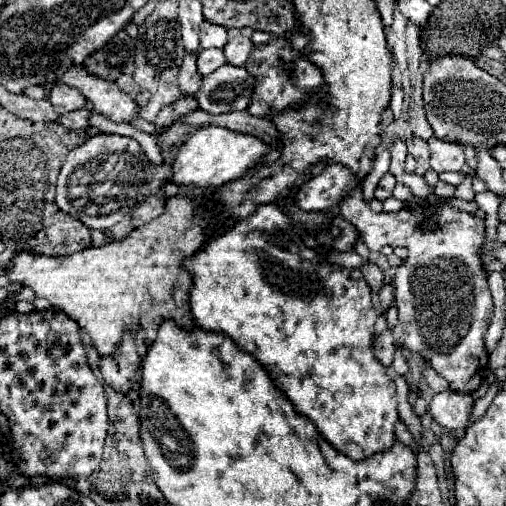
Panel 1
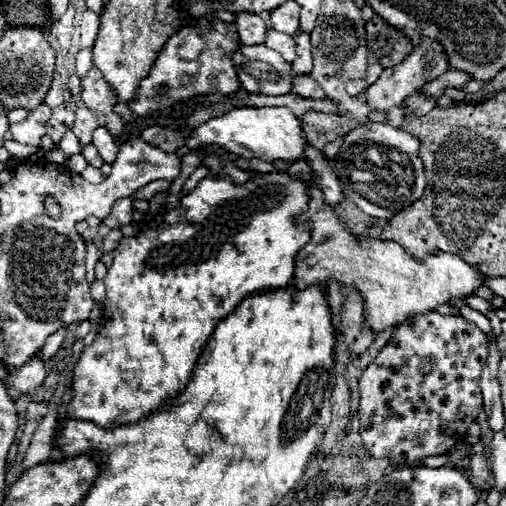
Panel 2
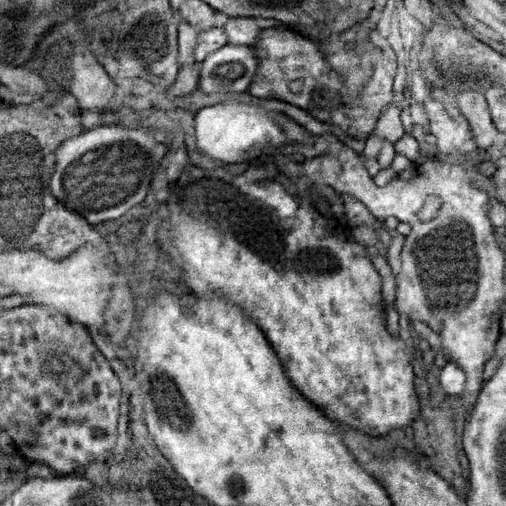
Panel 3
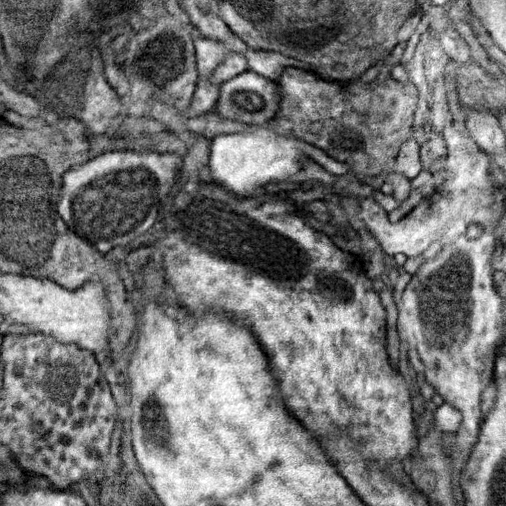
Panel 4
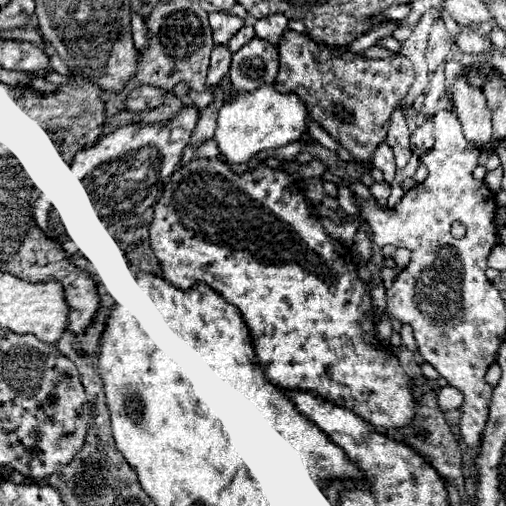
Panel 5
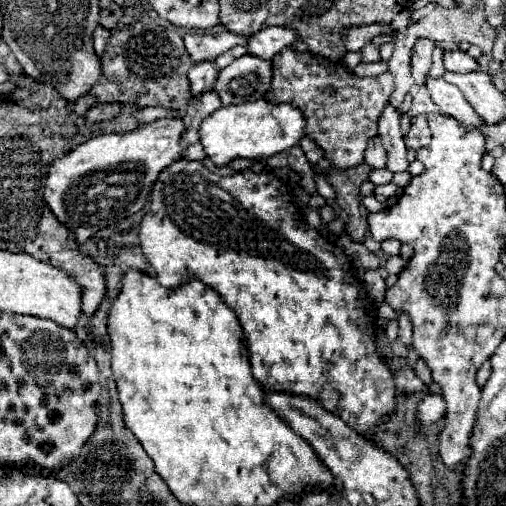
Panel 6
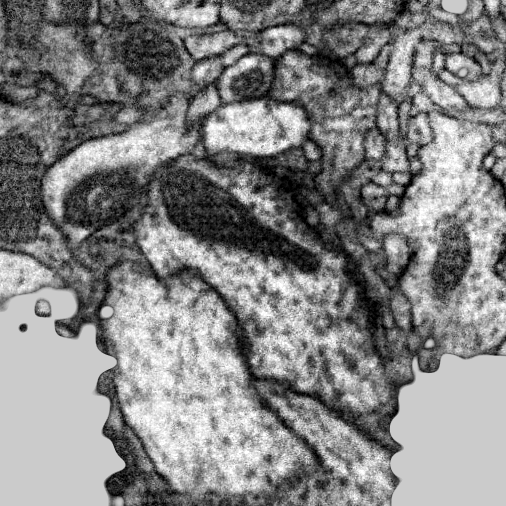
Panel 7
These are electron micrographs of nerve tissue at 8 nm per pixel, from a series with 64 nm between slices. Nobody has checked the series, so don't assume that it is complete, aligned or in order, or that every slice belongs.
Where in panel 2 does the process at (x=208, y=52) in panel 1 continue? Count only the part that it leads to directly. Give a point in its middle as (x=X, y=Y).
(x=281, y=43)

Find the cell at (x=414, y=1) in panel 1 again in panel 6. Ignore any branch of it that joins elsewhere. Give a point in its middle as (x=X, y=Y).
(x=457, y=61)

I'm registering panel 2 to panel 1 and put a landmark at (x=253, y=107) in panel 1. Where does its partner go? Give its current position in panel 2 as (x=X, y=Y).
(x=238, y=85)

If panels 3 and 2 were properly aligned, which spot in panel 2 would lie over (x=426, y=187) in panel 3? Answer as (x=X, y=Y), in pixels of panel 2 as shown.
(x=55, y=185)

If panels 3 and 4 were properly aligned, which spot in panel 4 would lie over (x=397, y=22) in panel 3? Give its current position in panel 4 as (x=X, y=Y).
(x=421, y=55)

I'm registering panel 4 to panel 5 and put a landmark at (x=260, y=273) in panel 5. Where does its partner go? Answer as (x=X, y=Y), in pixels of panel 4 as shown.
(x=274, y=286)

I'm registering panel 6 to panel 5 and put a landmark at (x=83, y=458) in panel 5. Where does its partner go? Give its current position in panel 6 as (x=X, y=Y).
(x=98, y=451)

